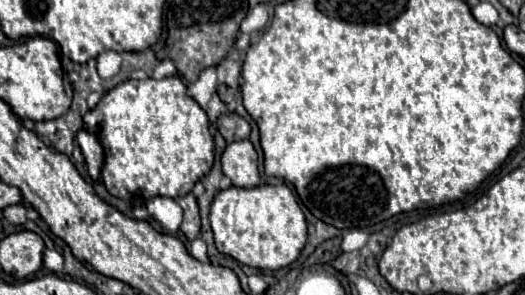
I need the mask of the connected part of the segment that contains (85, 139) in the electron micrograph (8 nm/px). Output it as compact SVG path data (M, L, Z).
M80 130L78 136L76 136L80 148L82 148L82 154L86 158L86 166L88 166L88 174L98 180L100 178L100 170L102 170L102 162L104 162L104 150L98 142L98 138L92 134L92 132L86 132L86 130Z

